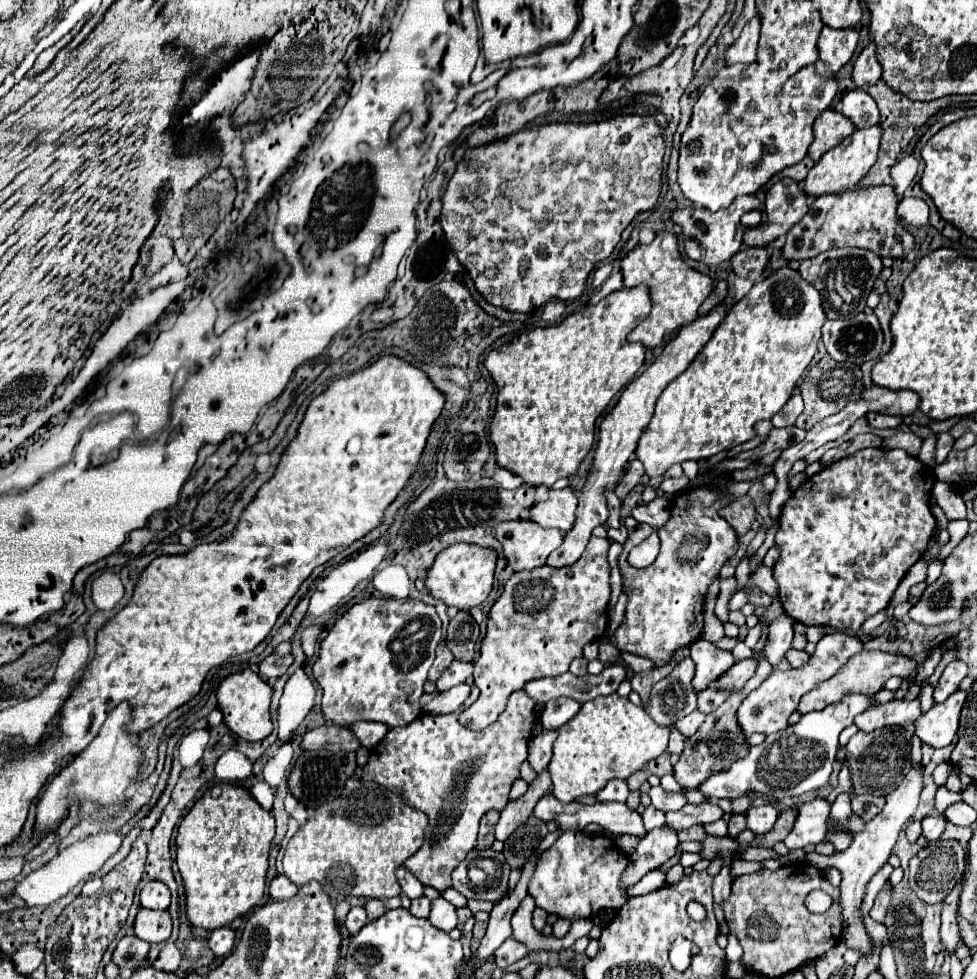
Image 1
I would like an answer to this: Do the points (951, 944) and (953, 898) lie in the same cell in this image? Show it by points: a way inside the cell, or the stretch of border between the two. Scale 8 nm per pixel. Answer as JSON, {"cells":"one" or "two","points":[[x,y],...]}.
{"cells":"one","points":[[946,929],[953,906]]}

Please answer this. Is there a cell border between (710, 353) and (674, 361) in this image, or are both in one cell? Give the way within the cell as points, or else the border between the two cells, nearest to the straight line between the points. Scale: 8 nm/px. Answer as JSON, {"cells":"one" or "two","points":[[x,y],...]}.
{"cells":"two","points":[[666,388],[675,378],[679,377],[679,374],[687,370],[689,364],[693,362],[695,356],[701,351],[701,348],[711,339],[717,327]]}

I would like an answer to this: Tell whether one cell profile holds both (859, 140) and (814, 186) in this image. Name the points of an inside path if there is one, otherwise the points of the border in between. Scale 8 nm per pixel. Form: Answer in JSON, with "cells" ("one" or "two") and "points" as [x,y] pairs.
{"cells":"one","points":[[851,164],[822,185]]}

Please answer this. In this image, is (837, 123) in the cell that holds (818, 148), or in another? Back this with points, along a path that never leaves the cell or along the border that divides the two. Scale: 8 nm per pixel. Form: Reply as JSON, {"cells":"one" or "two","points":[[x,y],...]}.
{"cells":"one","points":[[830,135]]}

